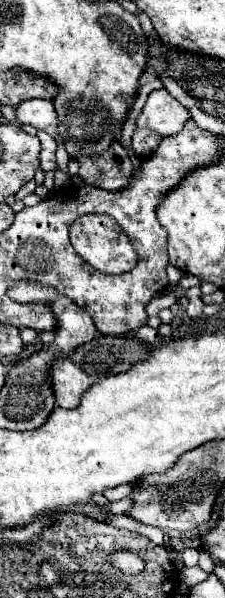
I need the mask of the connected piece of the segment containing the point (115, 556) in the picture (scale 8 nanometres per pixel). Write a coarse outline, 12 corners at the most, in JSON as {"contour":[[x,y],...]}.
{"contour":[[112,552],[112,566],[124,574],[138,574],[144,560],[132,552]]}

